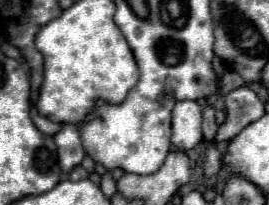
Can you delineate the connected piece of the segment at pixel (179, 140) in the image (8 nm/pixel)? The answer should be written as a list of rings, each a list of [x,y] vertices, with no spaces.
[[[181,101],[173,109],[173,123],[171,123],[171,143],[181,149],[193,149],[201,139],[201,105],[197,101]]]

